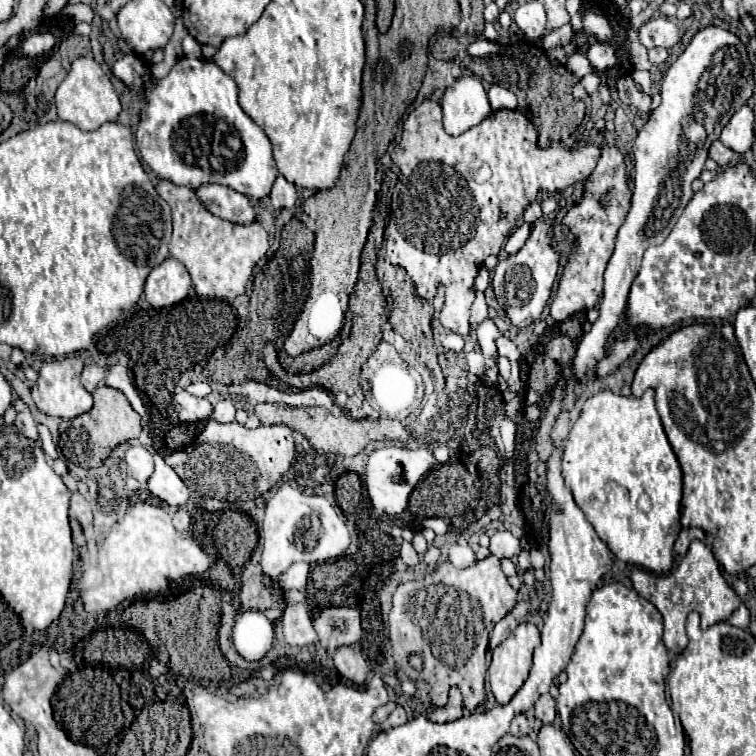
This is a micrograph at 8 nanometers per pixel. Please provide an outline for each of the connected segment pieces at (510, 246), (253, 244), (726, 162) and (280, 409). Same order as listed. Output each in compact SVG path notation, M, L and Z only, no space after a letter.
M524 222L524 224L522 224L522 226L508 238L504 250L506 250L508 254L516 254L516 252L524 246L524 242L528 240L528 236L530 236L530 224Z
M160 180L156 184L156 192L172 208L174 230L170 240L170 256L186 266L186 270L192 276L196 294L226 302L244 294L256 262L270 248L266 230L258 222L240 226L214 216L212 212L206 210L206 206L198 200L196 192L190 188L178 188L176 184Z
M716 140L716 142L710 146L710 158L724 168L724 166L730 166L730 164L736 162L736 152L730 150L728 146L724 146L720 140Z
M362 370L359 388L366 394L366 400L368 400L370 408L374 408L374 414L368 416L368 418L364 418L364 420L352 418L352 416L348 414L348 410L346 410L346 405L341 408L336 404L334 404L334 410L332 411L326 410L326 408L290 408L290 406L284 406L284 404L258 404L258 406L256 406L256 416L260 418L262 424L268 424L268 426L270 426L270 424L284 424L284 426L288 426L288 428L292 428L292 430L296 430L296 432L300 432L300 434L304 434L306 440L310 442L310 446L312 446L314 450L318 450L318 452L332 452L332 454L340 454L340 456L356 456L358 452L362 452L362 450L366 448L368 442L374 442L374 440L399 440L406 442L409 433L406 428L400 424L399 420L380 418L380 410L378 410L378 406L374 404L374 396L372 396L372 392L370 392L370 382L362 378Z

